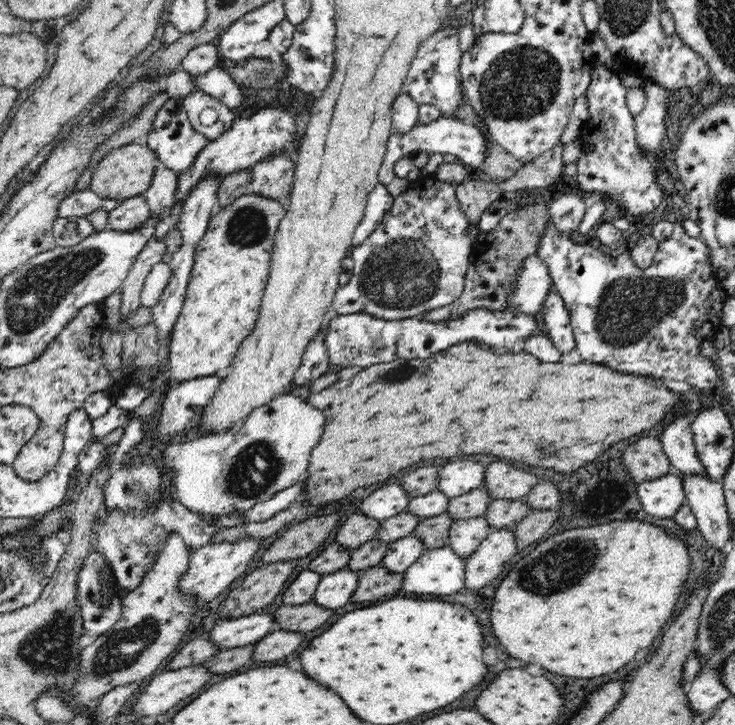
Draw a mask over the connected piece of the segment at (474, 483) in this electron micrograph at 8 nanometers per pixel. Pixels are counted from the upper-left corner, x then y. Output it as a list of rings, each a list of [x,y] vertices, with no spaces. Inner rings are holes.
[[[453,461],[442,465],[438,470],[436,489],[448,498],[462,496],[471,490],[482,488],[484,470],[482,462]]]

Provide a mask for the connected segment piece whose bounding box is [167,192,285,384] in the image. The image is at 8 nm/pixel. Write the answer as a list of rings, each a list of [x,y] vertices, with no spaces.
[[[256,193],[239,196],[209,220],[207,231],[194,246],[193,269],[187,284],[182,311],[168,338],[171,383],[181,383],[195,378],[216,374],[234,364],[243,340],[254,332],[260,316],[260,300],[268,282],[270,258],[275,234],[285,209],[276,198],[266,198]]]

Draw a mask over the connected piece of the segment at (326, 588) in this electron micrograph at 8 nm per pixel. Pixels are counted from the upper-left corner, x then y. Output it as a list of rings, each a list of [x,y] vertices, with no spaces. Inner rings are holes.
[[[348,568],[322,575],[311,602],[330,610],[342,608],[350,602],[350,596],[355,592],[356,586],[358,573]]]

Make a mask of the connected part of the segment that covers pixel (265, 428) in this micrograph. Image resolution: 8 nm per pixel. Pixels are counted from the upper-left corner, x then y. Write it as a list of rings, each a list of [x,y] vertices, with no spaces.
[[[282,393],[264,406],[254,408],[241,424],[224,432],[212,432],[190,442],[168,445],[164,452],[163,472],[167,481],[173,479],[177,498],[182,505],[190,512],[198,513],[204,523],[213,525],[221,516],[230,513],[243,519],[255,504],[270,500],[274,494],[290,488],[290,485],[304,483],[310,452],[318,444],[324,424],[326,416],[300,399],[299,394]]]

